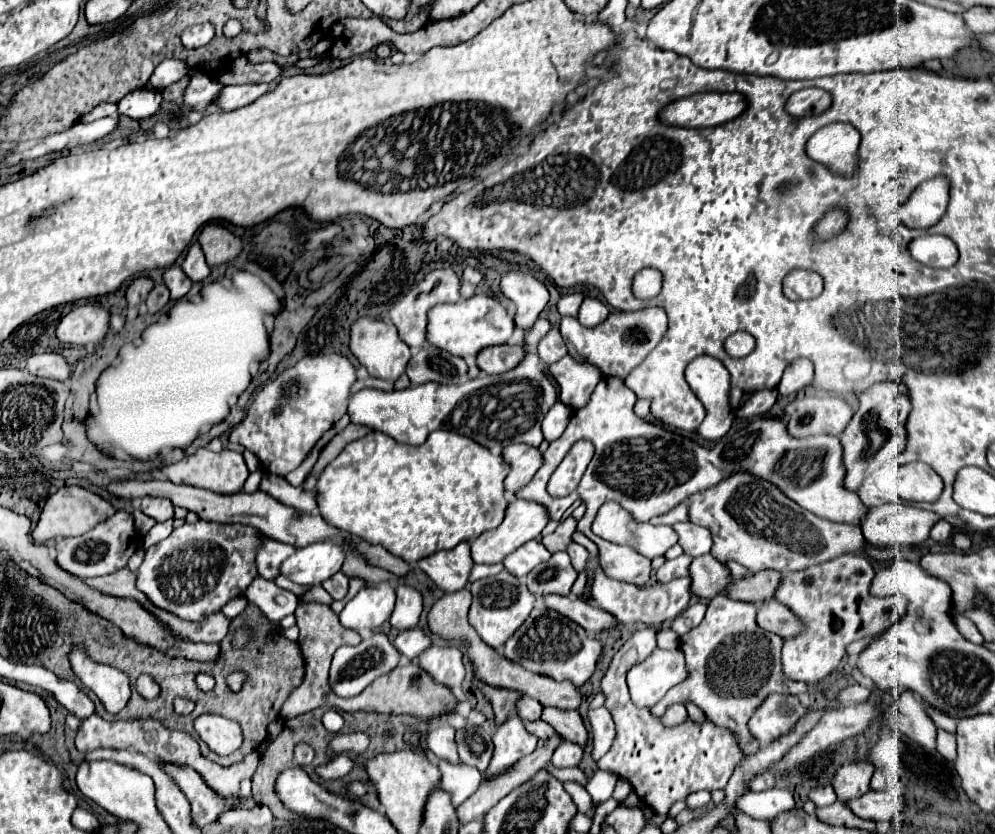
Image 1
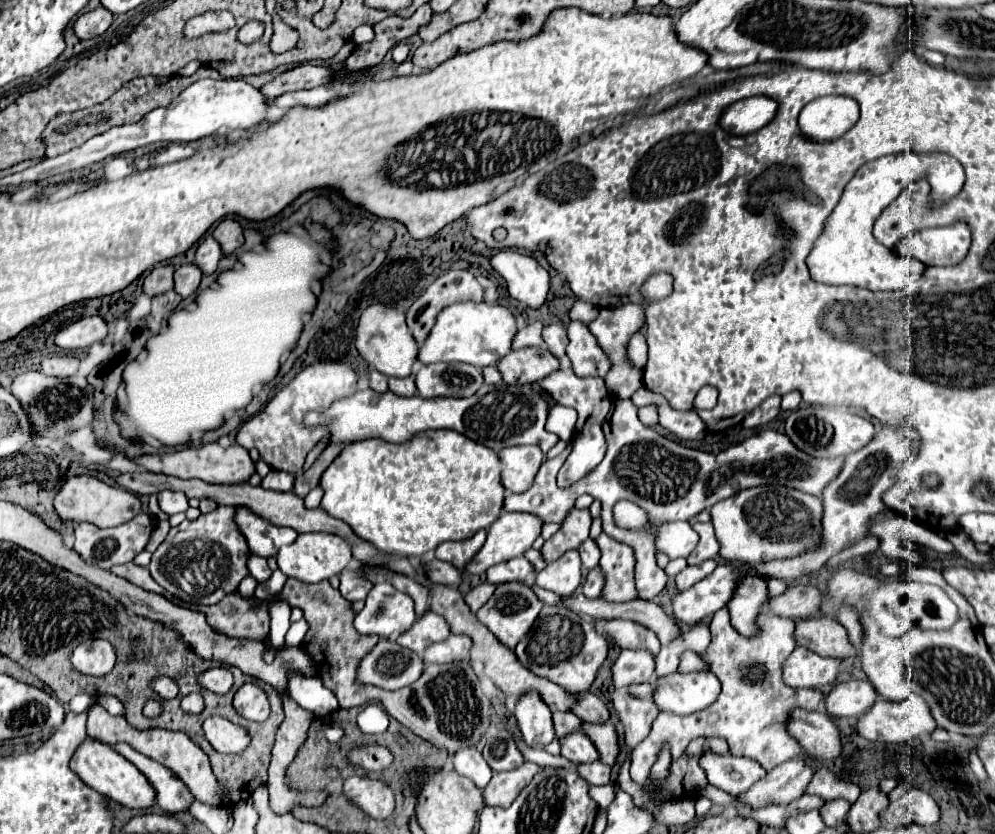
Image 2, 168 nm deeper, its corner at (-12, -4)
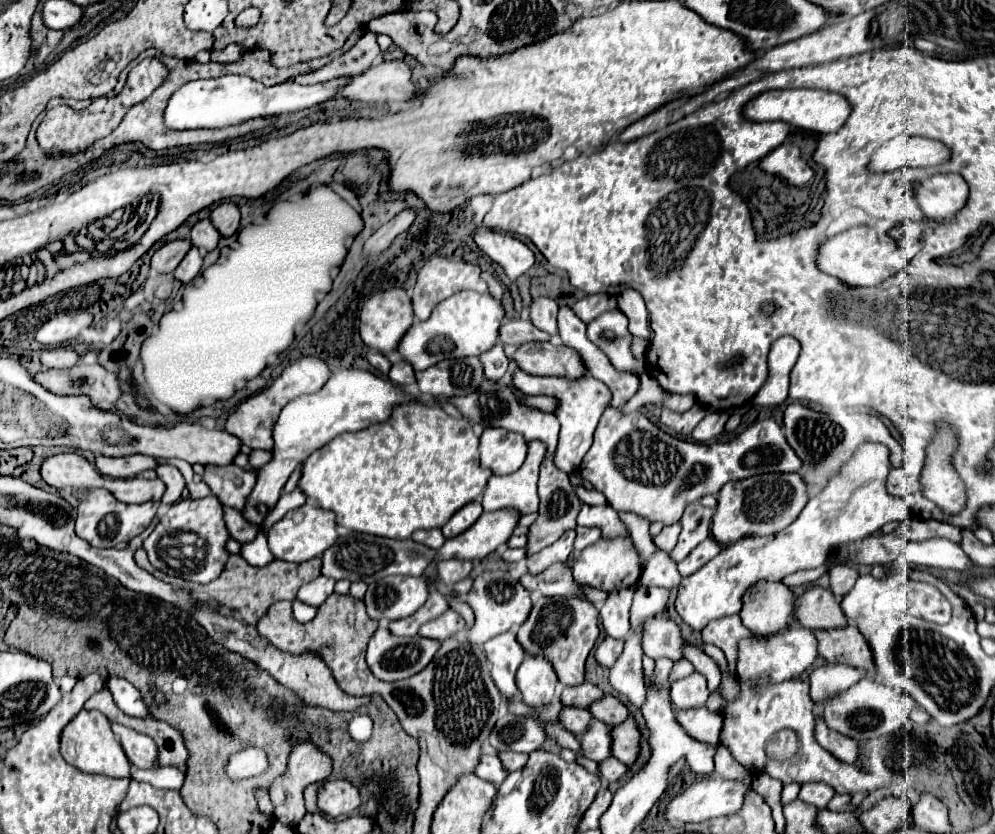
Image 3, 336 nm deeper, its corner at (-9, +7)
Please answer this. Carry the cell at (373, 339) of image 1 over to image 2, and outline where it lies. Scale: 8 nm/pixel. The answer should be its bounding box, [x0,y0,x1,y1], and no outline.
[356,303,418,377]

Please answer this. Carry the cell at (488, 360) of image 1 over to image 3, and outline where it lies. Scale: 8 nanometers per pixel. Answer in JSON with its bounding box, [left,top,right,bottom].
[511,344,585,378]

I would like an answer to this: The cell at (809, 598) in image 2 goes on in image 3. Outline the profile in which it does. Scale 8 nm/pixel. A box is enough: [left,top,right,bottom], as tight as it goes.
[793,584,847,630]

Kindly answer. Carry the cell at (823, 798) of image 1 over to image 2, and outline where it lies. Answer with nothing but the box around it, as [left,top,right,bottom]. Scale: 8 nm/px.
[630,611,862,805]

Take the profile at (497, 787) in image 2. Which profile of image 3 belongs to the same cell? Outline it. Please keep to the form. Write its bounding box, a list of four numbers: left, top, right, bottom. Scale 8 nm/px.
[499,752,527,772]

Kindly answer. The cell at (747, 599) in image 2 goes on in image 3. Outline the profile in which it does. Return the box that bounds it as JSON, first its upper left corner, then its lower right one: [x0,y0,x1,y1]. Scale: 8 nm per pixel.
[741,582,793,634]

